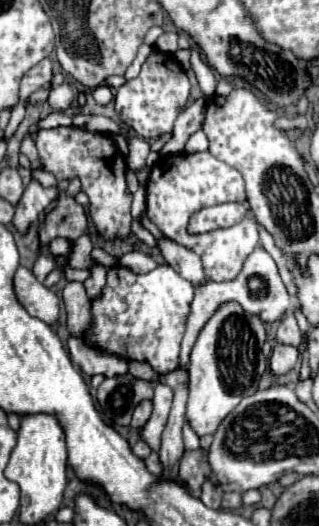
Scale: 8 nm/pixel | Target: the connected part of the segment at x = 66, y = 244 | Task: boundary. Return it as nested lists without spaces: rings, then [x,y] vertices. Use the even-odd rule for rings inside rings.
[[[53,239],[51,243],[49,243],[49,247],[51,247],[51,253],[57,257],[57,255],[61,255],[61,257],[69,257],[71,255],[71,251],[73,251],[73,243],[71,241],[67,241],[67,239]]]

